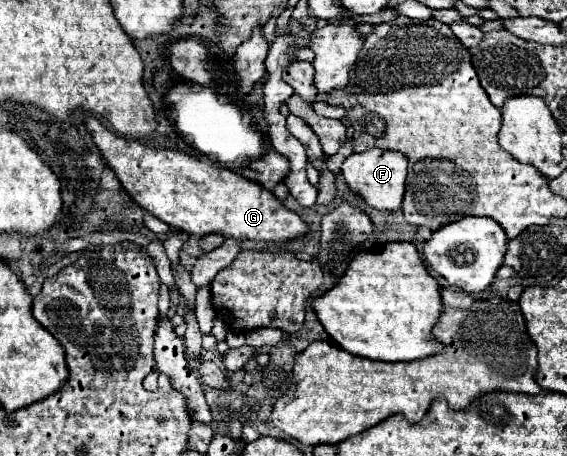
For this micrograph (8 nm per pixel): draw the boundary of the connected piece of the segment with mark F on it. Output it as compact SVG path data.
M367 150L359 154L351 154L343 164L341 164L343 178L349 186L351 192L355 192L359 198L365 200L375 210L387 210L395 212L401 210L401 200L405 192L405 176L407 176L407 160L405 156L393 152L393 150Z

